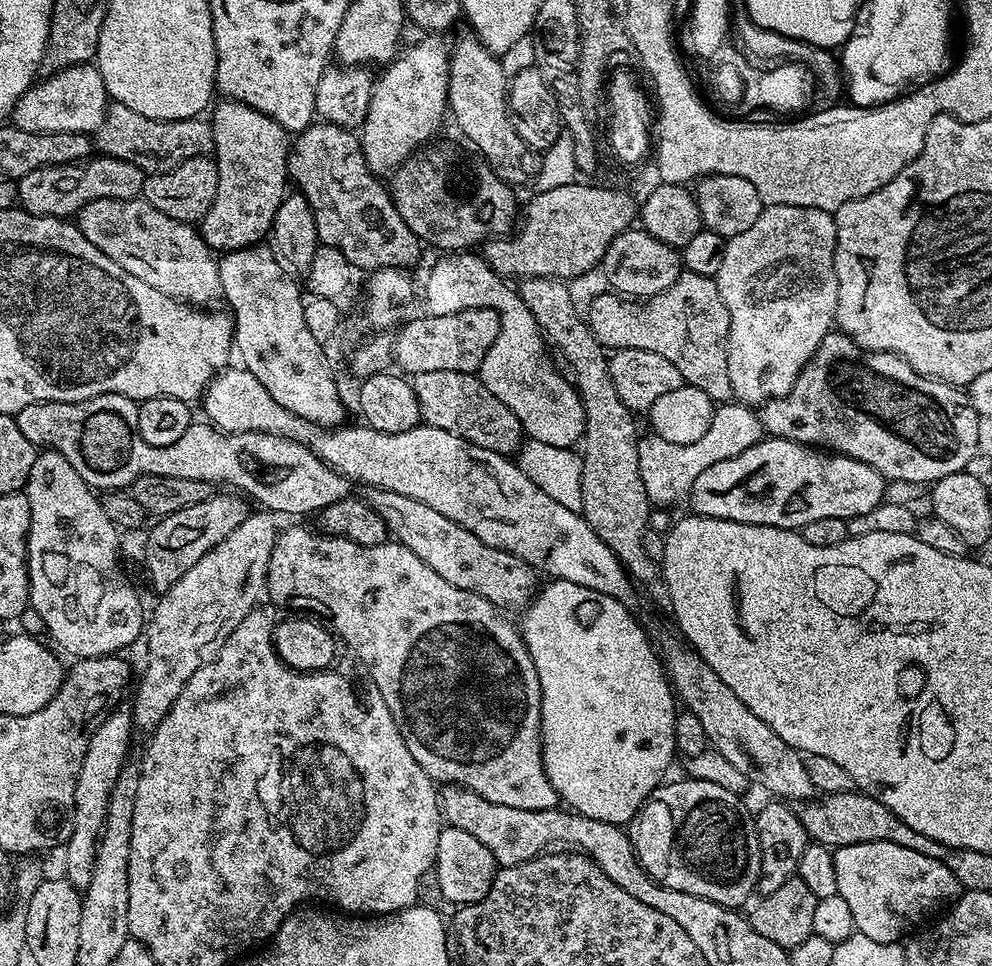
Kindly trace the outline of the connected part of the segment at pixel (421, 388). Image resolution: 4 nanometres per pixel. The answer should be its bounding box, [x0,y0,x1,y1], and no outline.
[410,370,526,457]

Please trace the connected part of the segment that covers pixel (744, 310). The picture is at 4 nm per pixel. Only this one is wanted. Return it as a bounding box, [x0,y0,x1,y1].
[715,204,838,406]

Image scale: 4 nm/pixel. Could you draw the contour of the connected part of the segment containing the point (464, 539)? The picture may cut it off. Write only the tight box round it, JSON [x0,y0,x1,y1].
[362,486,538,610]

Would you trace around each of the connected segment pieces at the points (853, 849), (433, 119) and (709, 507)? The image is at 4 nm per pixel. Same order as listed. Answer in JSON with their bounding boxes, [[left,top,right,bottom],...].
[[832,842,962,944],[358,34,450,178],[690,438,885,530]]

